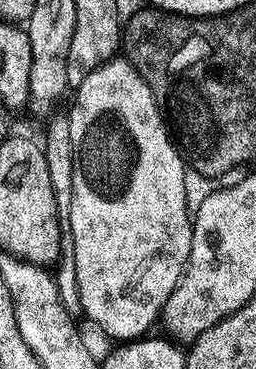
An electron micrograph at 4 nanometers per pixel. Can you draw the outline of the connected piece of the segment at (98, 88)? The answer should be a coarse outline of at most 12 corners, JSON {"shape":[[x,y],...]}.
{"shape":[[127,58],[75,85],[66,228],[83,315],[161,319],[186,161]]}

